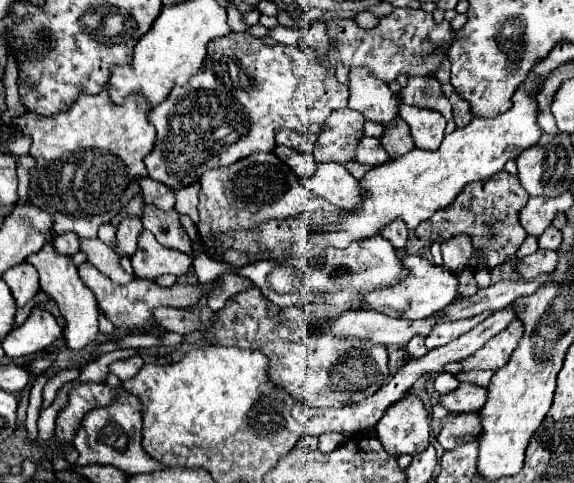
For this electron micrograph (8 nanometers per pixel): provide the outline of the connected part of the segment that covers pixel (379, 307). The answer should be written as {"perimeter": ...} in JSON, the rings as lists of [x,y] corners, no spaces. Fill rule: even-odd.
{"perimeter":[[[407,255],[403,263],[409,267],[409,275],[399,281],[395,287],[387,289],[377,289],[367,295],[363,295],[363,307],[365,309],[375,309],[379,313],[385,313],[389,317],[399,317],[399,319],[425,319],[435,311],[441,311],[447,307],[447,303],[453,303],[457,293],[459,293],[459,277],[453,271],[447,271],[443,265],[433,265],[427,259],[419,255]]]}

